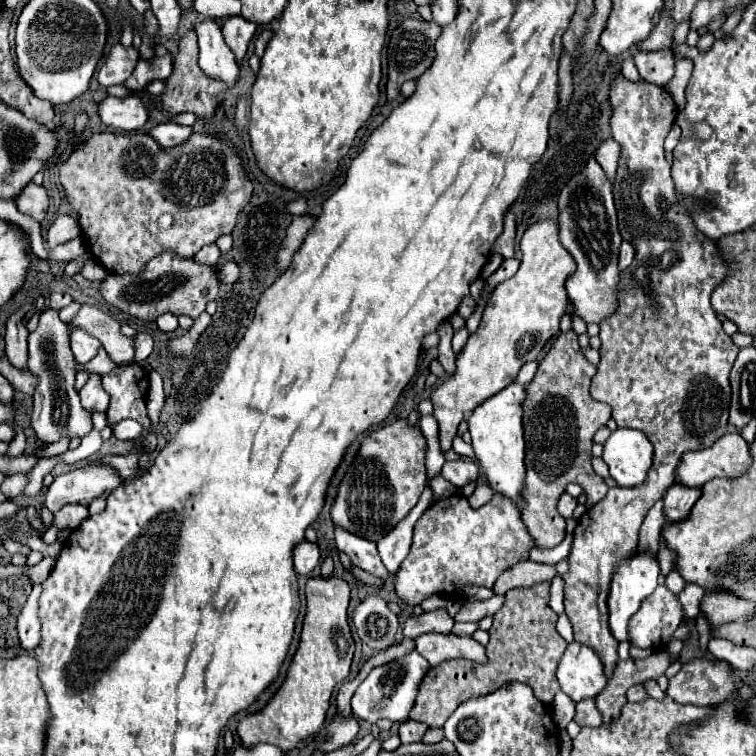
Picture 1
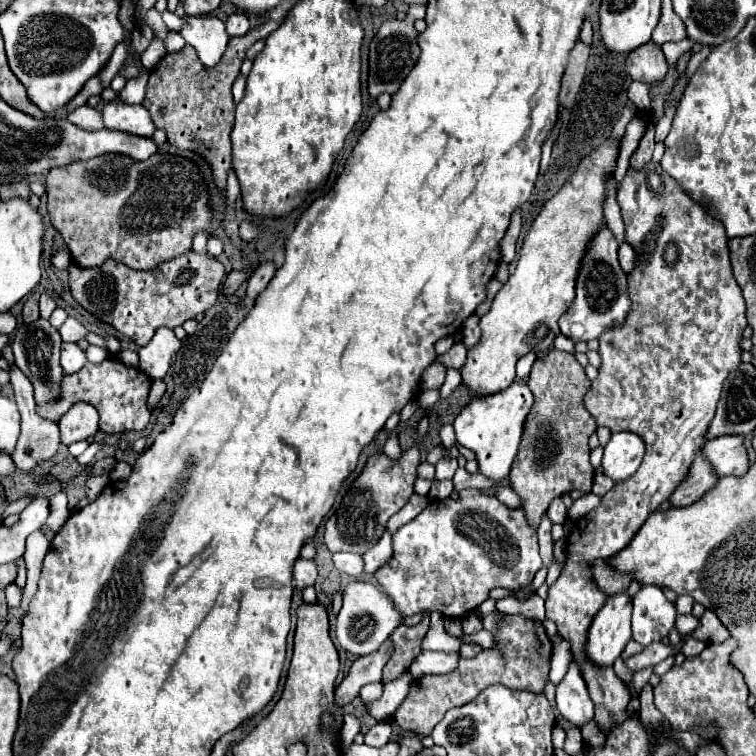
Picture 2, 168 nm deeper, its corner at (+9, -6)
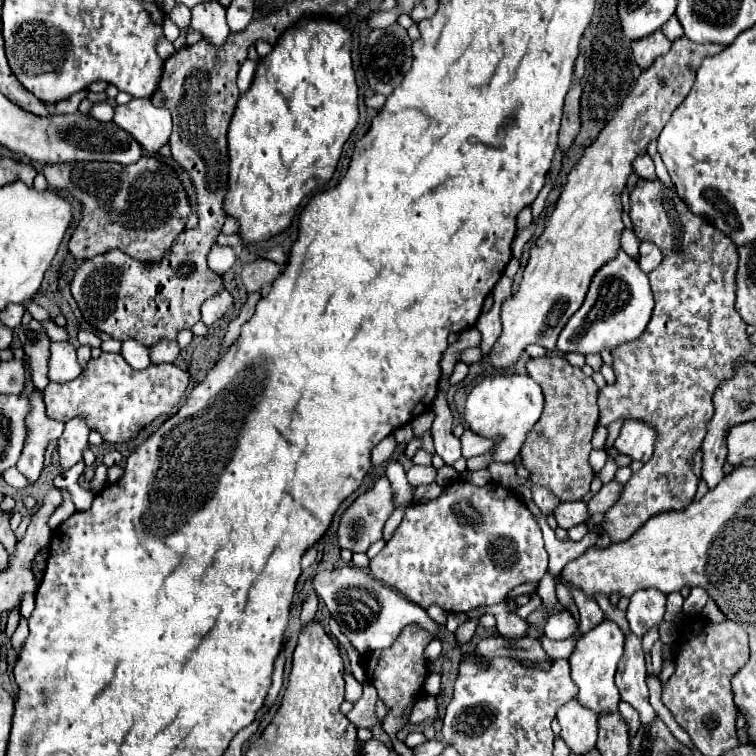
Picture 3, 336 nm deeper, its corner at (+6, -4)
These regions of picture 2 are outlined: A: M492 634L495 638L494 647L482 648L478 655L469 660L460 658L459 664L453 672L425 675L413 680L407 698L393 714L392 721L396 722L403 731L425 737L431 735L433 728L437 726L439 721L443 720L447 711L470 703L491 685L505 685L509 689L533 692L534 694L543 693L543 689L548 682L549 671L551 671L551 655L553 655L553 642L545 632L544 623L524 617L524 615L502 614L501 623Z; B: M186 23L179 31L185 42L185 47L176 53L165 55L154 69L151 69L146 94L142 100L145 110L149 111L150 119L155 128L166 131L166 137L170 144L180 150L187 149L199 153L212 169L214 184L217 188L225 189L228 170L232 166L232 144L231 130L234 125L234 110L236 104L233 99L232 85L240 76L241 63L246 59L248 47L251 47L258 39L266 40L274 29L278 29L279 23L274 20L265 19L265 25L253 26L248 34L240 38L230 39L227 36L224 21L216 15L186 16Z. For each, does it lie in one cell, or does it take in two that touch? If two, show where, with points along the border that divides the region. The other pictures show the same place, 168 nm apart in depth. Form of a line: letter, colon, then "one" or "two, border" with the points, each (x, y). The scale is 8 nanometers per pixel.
A: one
B: two, border (230, 39), (218, 63), (208, 69), (198, 60), (193, 47), (187, 44)

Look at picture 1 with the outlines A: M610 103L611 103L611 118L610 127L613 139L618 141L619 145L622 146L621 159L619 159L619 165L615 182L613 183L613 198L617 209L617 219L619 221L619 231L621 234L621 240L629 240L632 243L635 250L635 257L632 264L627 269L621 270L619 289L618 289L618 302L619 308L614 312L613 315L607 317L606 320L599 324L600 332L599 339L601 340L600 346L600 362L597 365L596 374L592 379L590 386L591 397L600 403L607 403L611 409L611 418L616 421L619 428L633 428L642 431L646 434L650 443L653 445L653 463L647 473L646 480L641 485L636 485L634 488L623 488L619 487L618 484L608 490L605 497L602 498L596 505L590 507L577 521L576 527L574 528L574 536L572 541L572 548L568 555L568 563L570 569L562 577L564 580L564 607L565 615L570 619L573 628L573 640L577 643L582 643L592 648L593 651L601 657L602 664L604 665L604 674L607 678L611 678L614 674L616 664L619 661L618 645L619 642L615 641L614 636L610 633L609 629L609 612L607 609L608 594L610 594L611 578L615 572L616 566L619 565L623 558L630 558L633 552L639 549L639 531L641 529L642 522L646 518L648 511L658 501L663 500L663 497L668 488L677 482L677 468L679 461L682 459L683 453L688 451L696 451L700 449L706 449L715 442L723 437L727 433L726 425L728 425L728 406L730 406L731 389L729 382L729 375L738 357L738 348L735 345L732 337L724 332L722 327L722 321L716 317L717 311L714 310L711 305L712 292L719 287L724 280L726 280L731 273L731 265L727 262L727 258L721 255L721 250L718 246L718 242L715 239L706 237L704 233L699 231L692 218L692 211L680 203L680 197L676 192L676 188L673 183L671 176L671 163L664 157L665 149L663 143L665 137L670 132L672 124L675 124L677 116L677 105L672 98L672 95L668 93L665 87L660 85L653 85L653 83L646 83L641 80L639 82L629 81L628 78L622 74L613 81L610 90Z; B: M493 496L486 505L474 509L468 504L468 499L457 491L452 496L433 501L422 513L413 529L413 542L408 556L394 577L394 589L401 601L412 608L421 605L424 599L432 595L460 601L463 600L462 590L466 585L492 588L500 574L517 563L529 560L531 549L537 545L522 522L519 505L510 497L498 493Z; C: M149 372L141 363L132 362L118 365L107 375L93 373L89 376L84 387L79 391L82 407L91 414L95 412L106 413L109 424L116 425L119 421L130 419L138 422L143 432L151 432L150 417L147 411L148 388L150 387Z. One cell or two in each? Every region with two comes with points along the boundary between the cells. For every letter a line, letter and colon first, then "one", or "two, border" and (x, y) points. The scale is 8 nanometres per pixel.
A: one
B: one
C: two, border (101, 375), (101, 386), (108, 396), (106, 412)

